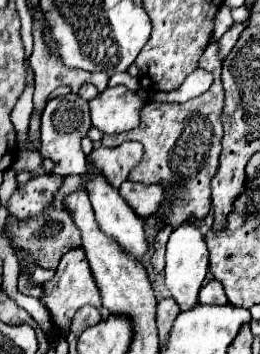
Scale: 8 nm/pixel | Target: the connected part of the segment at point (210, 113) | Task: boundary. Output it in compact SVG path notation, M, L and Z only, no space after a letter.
M210 44L200 56L200 68L214 74L214 84L208 92L182 102L146 102L140 110L140 126L122 132L118 136L104 136L102 146L116 148L126 140L136 140L144 146L142 160L130 170L132 182L142 184L160 184L166 190L166 206L170 214L152 214L148 216L148 224L152 228L170 226L176 230L182 222L196 222L208 216L210 212L210 182L218 172L218 156L220 156L220 140L222 140L222 122L220 110L224 100L224 88L220 82L222 62L218 60L218 46Z

